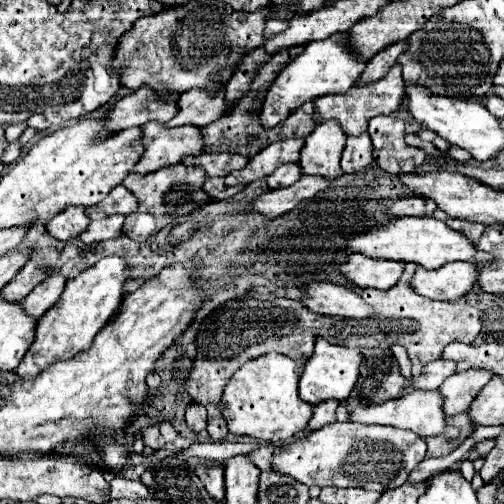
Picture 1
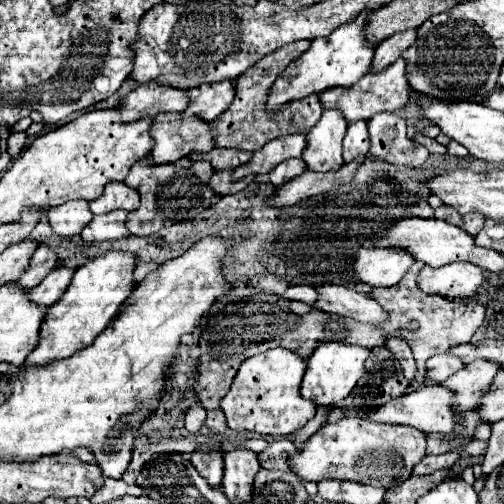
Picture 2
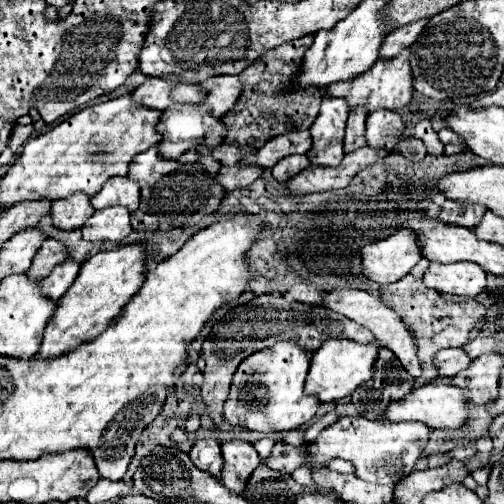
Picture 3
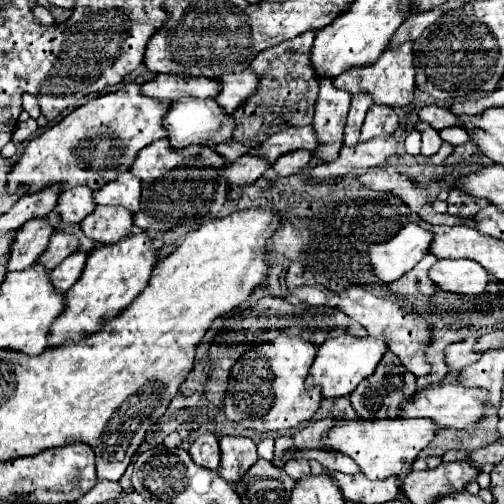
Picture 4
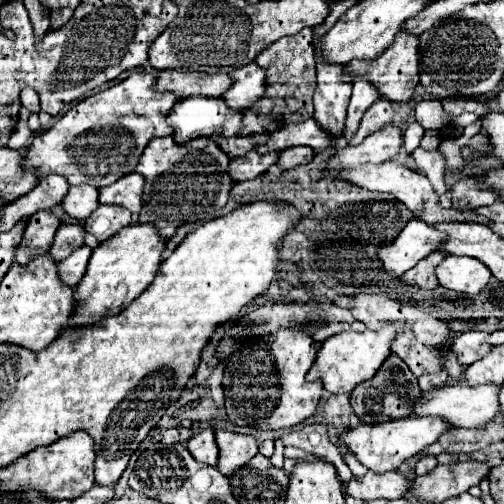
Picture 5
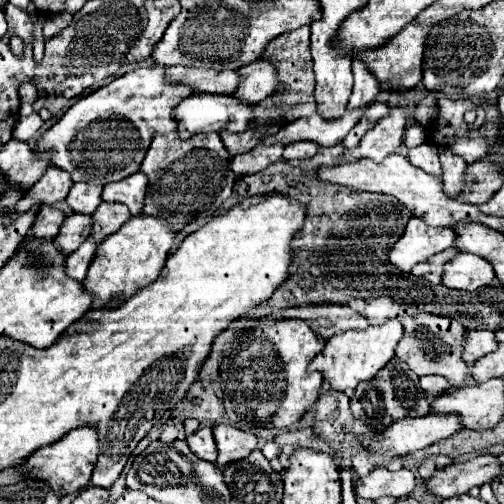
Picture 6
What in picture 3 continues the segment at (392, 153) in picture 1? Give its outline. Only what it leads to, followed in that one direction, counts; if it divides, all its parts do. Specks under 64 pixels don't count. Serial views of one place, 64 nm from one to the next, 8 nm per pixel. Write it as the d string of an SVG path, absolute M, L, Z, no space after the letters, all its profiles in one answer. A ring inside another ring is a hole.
M376 110L366 118L366 140L372 148L384 148L402 156L410 156L410 140L404 138L404 120L398 112Z

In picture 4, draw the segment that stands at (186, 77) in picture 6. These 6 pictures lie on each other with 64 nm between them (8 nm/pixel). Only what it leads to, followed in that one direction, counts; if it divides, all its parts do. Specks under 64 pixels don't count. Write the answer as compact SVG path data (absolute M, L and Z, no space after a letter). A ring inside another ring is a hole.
M156 74L140 88L140 94L160 102L178 102L180 98L214 98L220 88L218 80L204 78L178 78L170 74Z

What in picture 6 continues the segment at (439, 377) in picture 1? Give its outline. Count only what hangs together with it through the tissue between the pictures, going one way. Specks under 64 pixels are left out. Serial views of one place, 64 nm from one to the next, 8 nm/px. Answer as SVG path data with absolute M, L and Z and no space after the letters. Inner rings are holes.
M472 330L466 336L466 344L462 350L462 360L472 366L479 358L494 352L498 348L498 342L494 338L494 332L490 330Z

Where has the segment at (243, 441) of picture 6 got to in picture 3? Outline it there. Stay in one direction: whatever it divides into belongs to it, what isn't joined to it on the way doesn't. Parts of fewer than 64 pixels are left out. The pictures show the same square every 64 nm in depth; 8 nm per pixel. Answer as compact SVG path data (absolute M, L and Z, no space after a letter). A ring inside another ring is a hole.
M236 440L222 444L222 456L224 456L222 484L230 490L230 494L242 496L248 478L260 464L258 452L254 450L252 444Z

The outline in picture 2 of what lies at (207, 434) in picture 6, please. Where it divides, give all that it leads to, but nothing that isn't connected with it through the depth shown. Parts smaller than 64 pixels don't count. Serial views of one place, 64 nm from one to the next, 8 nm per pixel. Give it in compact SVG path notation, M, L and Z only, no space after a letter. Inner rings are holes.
M192 452L192 466L198 470L198 474L202 478L206 478L206 482L212 488L220 488L222 484L222 470L224 470L224 462L222 462L222 454L220 452Z

